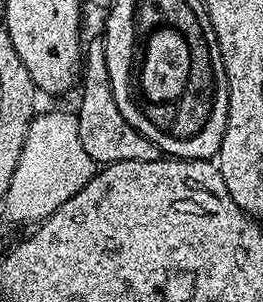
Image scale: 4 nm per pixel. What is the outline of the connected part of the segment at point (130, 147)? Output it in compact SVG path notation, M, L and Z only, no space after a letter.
M95 36L91 43L89 41L86 43L81 71L81 90L82 86L83 95L79 98L79 110L77 109L81 145L85 148L85 152L89 152L94 162L97 164L124 162L125 160L148 162L161 157L157 144L153 144L149 139L143 142L146 137L141 136L141 132L131 134L131 130L127 130L129 123L123 126L125 116L119 118L121 108L117 108L117 100L113 100L113 92L107 79L102 37Z

